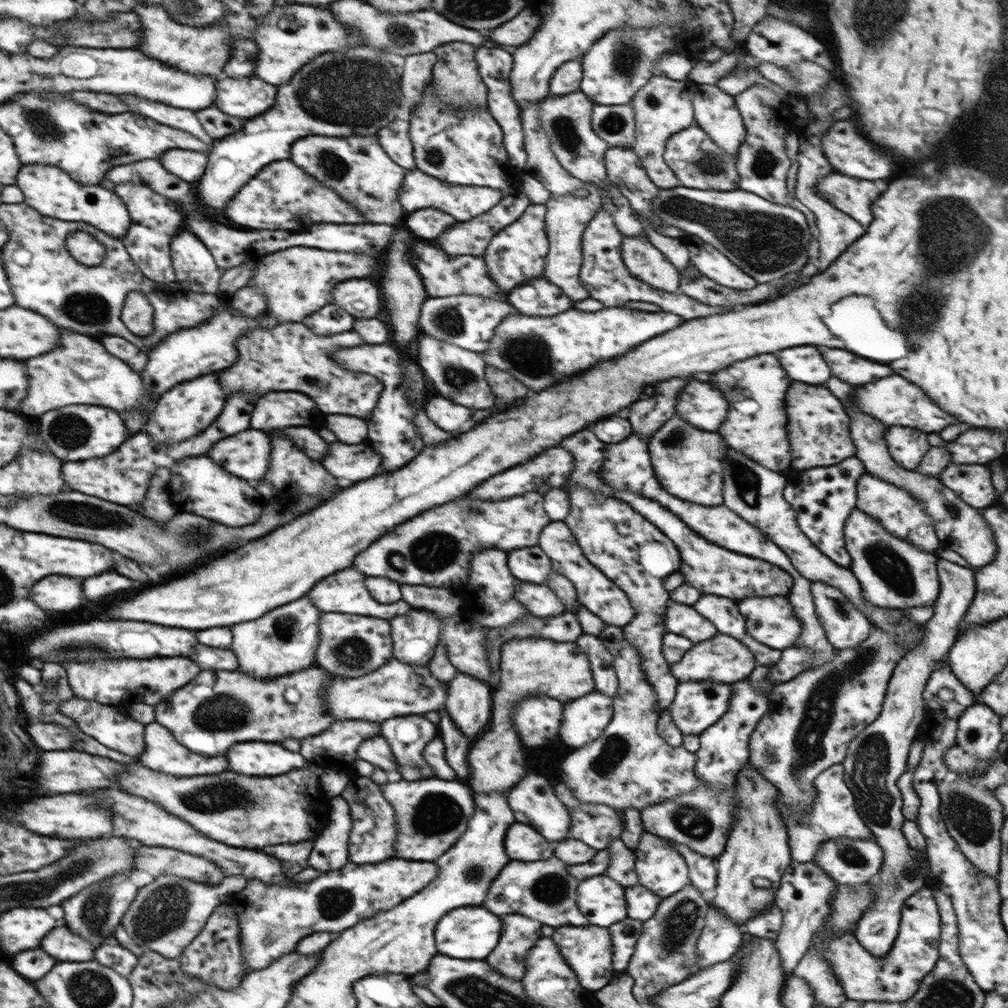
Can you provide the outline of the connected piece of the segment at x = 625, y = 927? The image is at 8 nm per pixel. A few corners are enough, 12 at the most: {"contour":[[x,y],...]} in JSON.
{"contour":[[630,918],[608,928],[616,972],[626,972],[643,923]]}

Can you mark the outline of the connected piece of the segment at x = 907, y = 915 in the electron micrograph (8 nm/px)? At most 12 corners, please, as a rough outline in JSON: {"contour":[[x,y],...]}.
{"contour":[[925,886],[876,959],[822,927],[811,946],[848,1000],[903,1003],[939,958],[942,922]]}

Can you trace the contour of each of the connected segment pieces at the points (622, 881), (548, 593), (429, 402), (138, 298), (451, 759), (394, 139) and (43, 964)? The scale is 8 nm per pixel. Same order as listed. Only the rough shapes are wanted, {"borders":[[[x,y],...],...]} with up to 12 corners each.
{"borders":[[[622,838],[608,843],[603,872],[620,886],[638,885],[635,851]],[[520,581],[515,597],[540,618],[567,612],[547,585]],[[449,398],[427,399],[430,421],[452,433],[472,416]],[[139,291],[127,294],[123,322],[136,335],[154,330],[154,308]],[[439,708],[439,736],[446,744],[446,760],[456,780],[470,776],[466,754],[470,740]],[[394,119],[376,136],[406,171],[417,168],[409,122]],[[41,948],[24,951],[9,965],[36,982],[55,968],[57,960]]]}

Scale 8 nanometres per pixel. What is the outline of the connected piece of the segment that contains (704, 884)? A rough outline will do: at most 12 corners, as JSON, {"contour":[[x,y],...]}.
{"contour":[[683,844],[672,845],[687,862],[688,874],[700,893],[717,885],[716,859]]}

